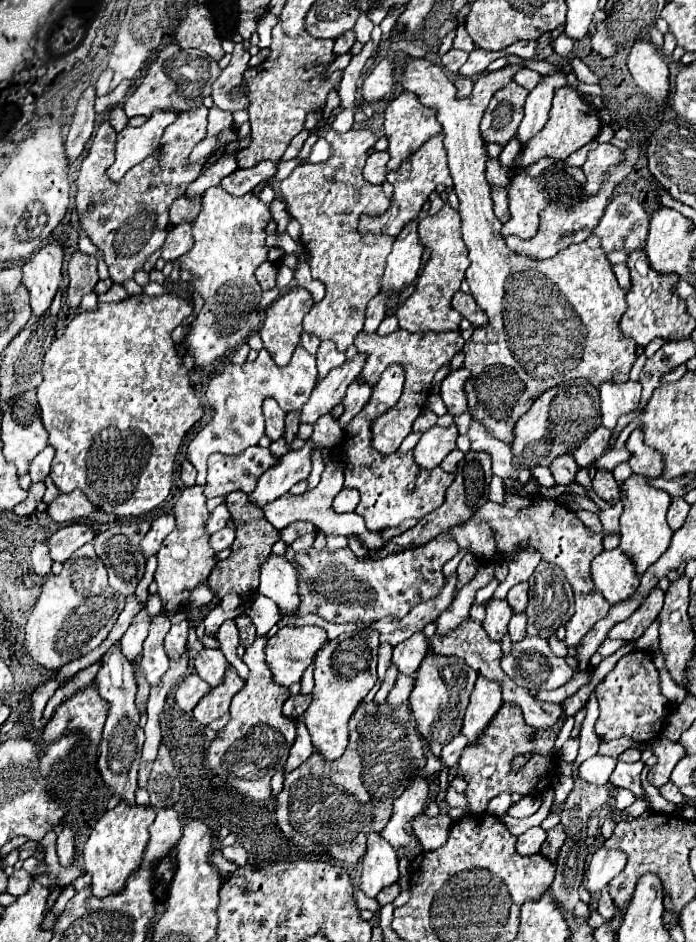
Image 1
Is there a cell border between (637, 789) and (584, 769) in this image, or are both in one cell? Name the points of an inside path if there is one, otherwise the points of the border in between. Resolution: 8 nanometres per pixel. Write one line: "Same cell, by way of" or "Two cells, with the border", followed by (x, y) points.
Two cells, with the border (609, 784), (609, 778), (611, 777), (611, 774), (613, 773), (613, 770), (615, 769), (615, 766), (617, 765), (618, 761)

